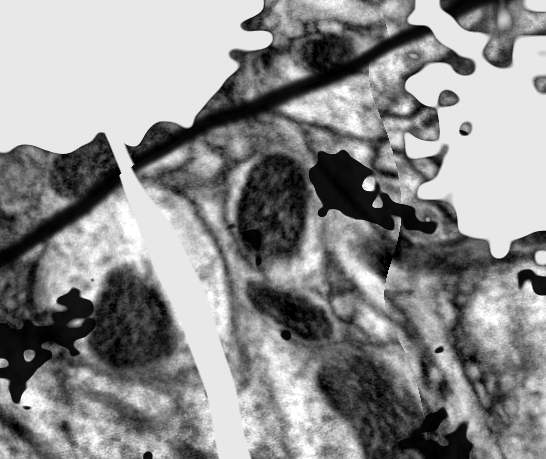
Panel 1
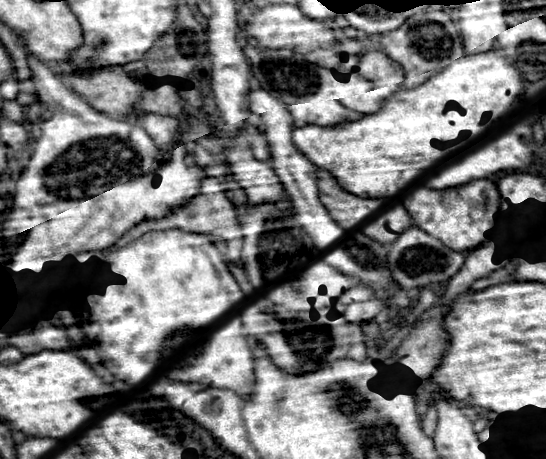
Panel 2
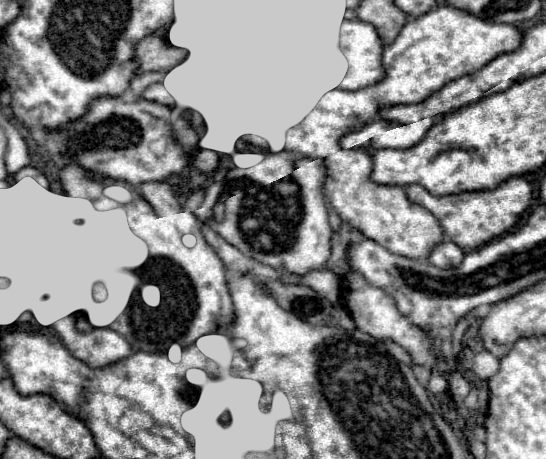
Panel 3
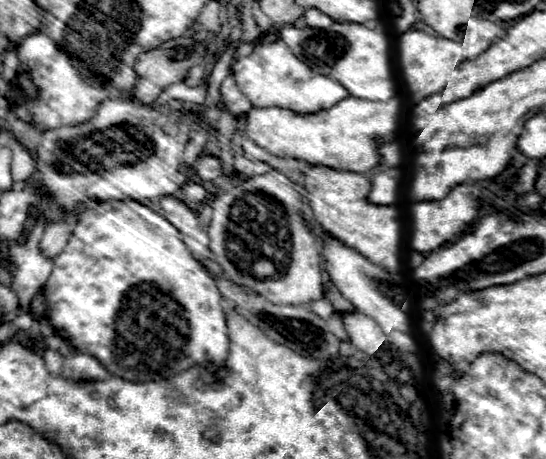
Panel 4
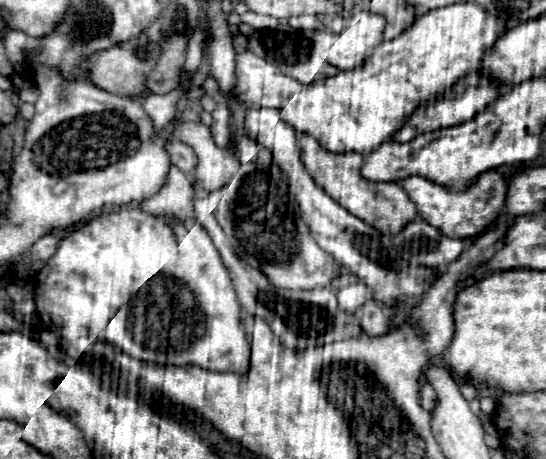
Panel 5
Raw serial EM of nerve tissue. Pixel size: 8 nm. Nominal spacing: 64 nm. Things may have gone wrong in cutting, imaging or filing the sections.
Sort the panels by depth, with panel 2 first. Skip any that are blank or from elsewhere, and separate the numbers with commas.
2, 5, 1, 4, 3

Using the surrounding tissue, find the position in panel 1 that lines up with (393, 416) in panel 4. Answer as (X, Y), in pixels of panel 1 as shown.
(390, 420)

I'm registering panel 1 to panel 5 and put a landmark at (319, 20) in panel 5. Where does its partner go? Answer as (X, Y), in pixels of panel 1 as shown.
(350, 28)

